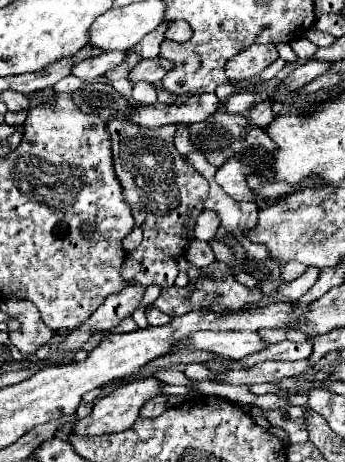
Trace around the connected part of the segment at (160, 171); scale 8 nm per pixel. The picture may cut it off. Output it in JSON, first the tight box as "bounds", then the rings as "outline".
{"bounds":[81,113,209,331],"outline":[[[117,113],[107,123],[111,135],[111,153],[115,175],[121,183],[123,197],[131,207],[135,225],[143,229],[141,245],[131,251],[123,265],[123,277],[133,281],[133,287],[125,287],[119,295],[107,297],[107,303],[91,315],[87,323],[81,325],[83,331],[107,331],[117,327],[125,317],[131,317],[139,305],[145,287],[159,285],[171,287],[179,273],[177,261],[185,255],[191,241],[195,239],[195,221],[205,209],[205,199],[209,193],[209,183],[201,173],[175,149],[175,125],[165,125],[157,129],[139,127],[125,115]]]}

